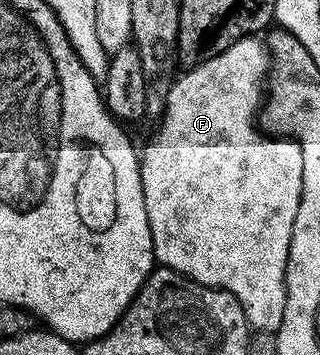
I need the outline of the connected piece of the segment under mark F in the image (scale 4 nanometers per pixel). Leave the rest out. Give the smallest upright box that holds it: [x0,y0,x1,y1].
[139,36,303,332]

